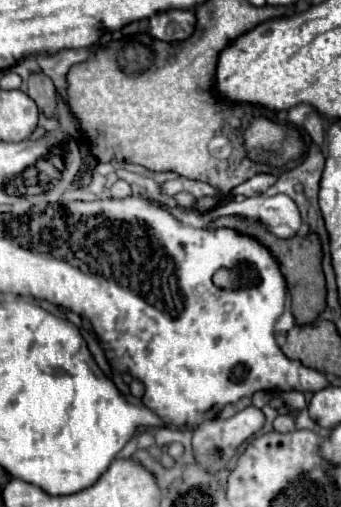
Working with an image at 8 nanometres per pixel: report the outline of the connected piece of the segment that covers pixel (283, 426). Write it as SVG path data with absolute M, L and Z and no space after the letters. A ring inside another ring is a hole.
M284 414L284 416L276 416L274 420L274 430L276 432L292 432L294 430L294 418Z

